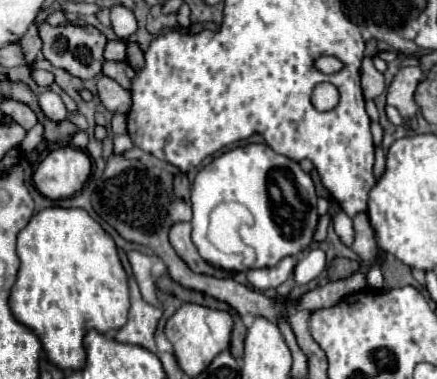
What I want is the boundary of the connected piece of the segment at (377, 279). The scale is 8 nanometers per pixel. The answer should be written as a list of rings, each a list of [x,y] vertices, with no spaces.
[[[377,264],[367,272],[367,284],[369,284],[371,290],[381,290],[383,288],[383,276],[381,276],[381,268]]]

